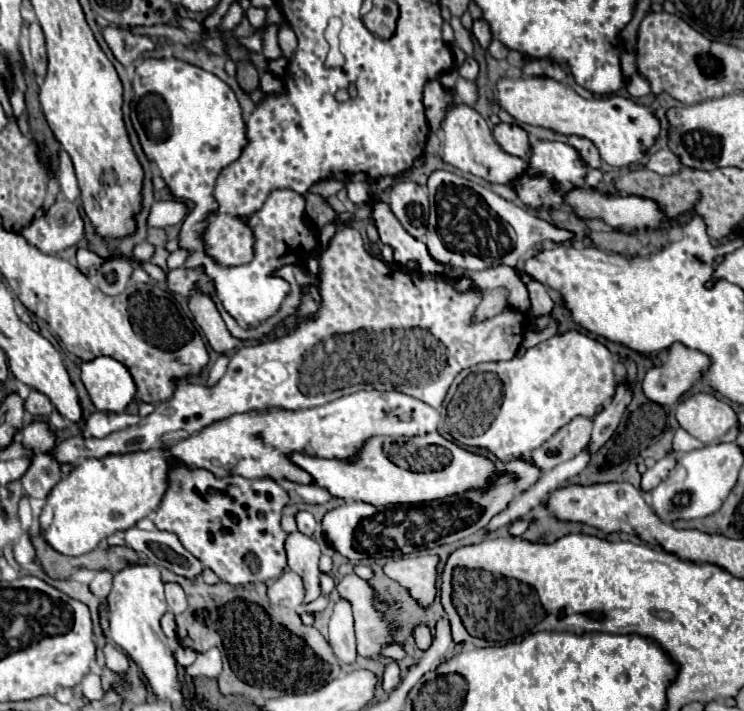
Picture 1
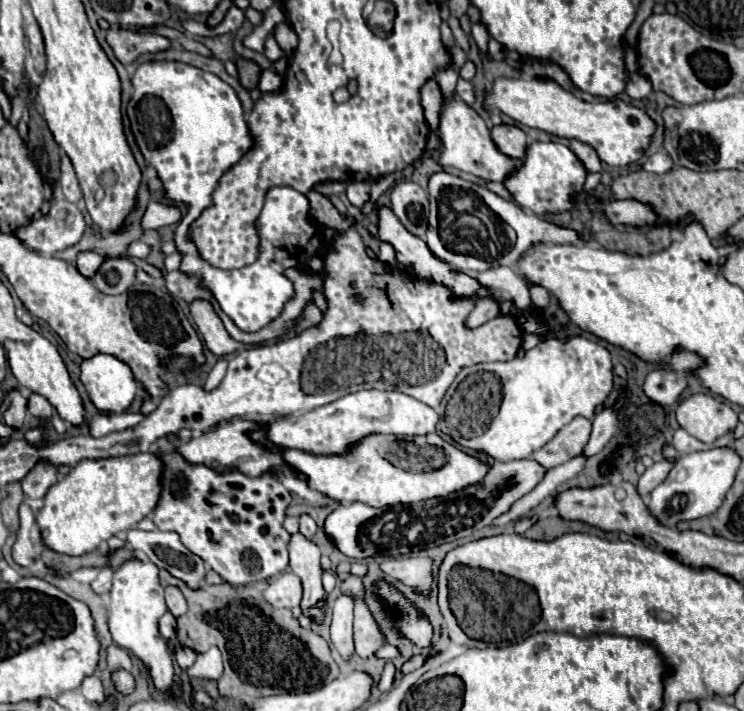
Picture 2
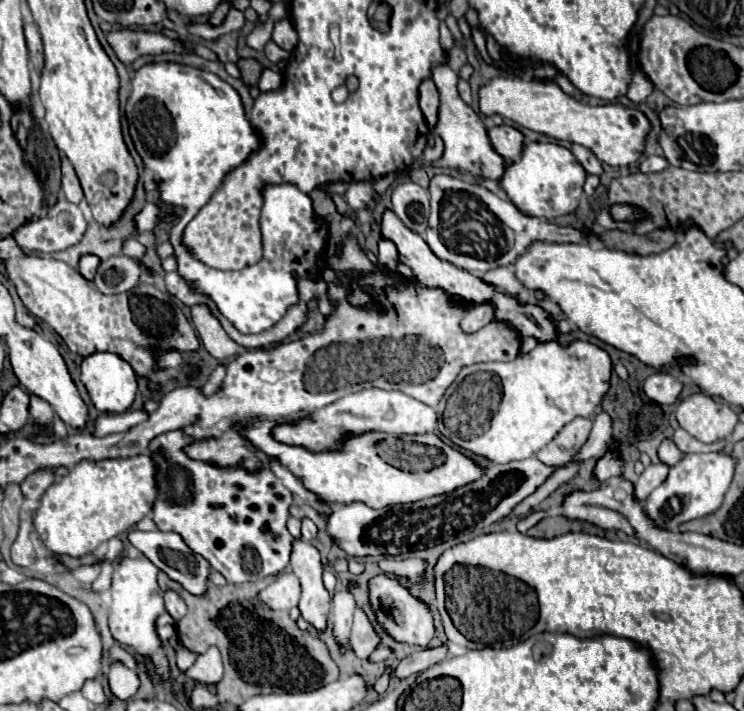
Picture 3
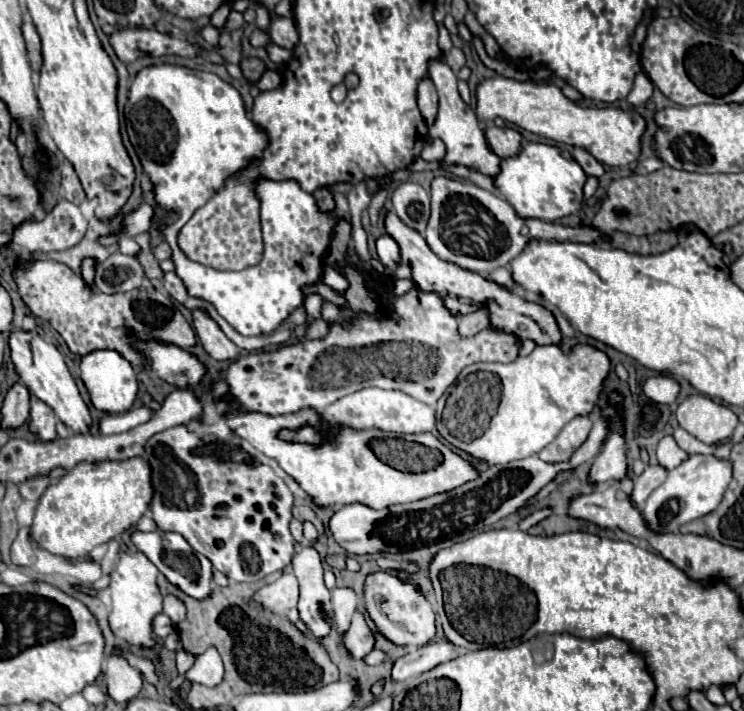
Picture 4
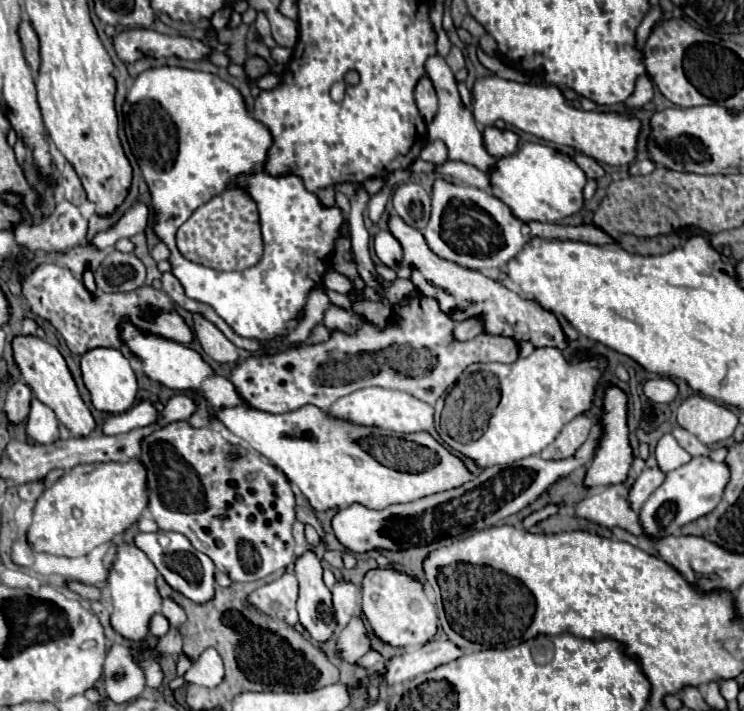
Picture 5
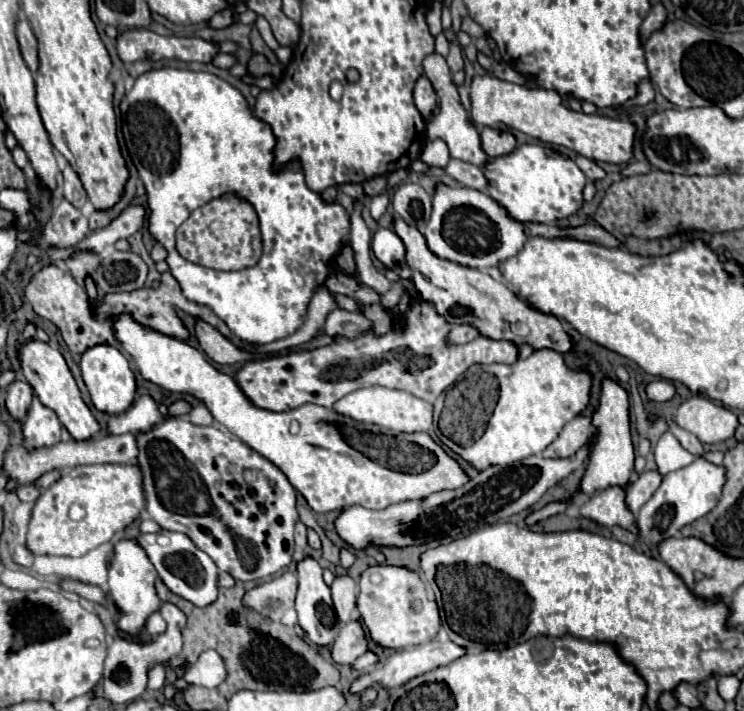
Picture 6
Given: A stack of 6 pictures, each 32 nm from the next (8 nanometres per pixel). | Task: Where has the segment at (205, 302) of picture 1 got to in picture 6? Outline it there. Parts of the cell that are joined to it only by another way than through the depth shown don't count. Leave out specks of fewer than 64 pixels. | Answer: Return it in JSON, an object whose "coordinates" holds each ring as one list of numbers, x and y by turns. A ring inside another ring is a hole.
{"coordinates":[[196,318,196,338,198,338,202,350,218,364,244,364,252,358,250,352,234,346,212,324,208,324,200,318]]}

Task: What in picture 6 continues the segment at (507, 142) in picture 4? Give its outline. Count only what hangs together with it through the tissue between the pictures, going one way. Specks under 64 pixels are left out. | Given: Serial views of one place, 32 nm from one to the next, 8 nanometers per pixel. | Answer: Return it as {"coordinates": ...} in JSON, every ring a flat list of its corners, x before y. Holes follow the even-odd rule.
{"coordinates":[[482,128,482,148,490,158,510,154,516,148,516,138,510,132,502,132,496,128]]}

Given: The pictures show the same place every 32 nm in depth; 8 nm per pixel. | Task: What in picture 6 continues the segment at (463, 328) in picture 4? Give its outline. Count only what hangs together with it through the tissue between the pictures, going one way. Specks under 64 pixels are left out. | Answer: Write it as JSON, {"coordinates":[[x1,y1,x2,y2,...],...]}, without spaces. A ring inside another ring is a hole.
{"coordinates":[[456,324,450,330,450,334,448,334,448,342,452,342,452,344,466,344,466,342,474,340,476,336,478,336,478,332,470,324]]}

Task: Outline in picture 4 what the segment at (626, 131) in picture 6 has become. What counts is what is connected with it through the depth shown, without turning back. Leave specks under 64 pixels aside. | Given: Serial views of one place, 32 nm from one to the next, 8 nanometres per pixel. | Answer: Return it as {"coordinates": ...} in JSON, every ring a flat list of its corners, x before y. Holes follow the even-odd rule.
{"coordinates":[[494,76,486,82,482,82,476,90,478,96,478,104,476,104,476,114,480,122,488,122,494,120,496,116,524,128,530,130,534,134,540,134,544,138,556,140,556,142,566,142,572,146,582,146,586,148,596,160,608,164,608,166,626,166,638,160,640,156,640,138,646,130,646,120,636,112,636,110,622,110,622,108,588,108,588,106,580,106,578,102,568,100,562,90,554,84,554,82,520,82,520,80,512,80,506,76]]}

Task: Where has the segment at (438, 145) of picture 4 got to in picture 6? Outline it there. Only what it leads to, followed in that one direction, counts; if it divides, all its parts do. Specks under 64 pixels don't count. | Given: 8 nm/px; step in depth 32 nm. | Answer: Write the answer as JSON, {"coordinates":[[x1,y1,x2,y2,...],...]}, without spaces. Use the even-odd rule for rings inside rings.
{"coordinates":[[434,140,434,142,428,142,420,154,420,160,424,160,426,164,430,166,440,166,444,168,450,160,448,156,448,146,444,144,444,140]]}

